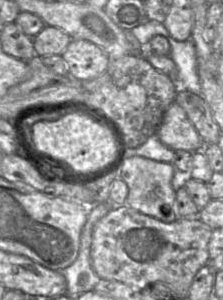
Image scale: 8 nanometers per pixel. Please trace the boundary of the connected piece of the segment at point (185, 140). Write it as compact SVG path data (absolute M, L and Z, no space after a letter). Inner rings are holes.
M175 101L164 112L156 135L166 147L174 151L194 153L202 151L205 147L203 139L185 110Z

